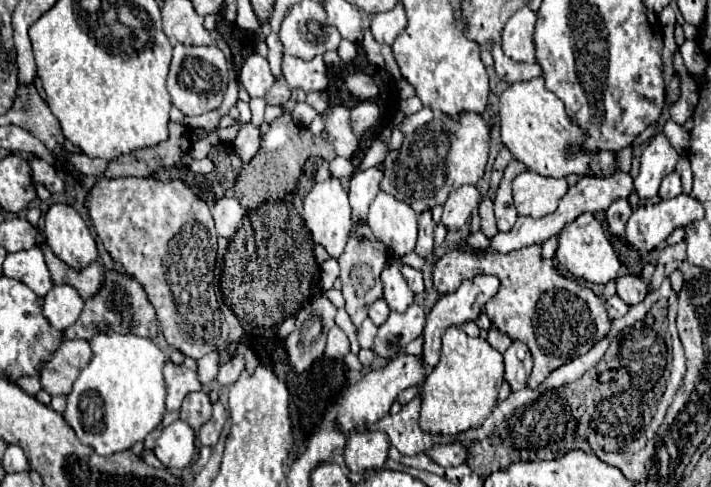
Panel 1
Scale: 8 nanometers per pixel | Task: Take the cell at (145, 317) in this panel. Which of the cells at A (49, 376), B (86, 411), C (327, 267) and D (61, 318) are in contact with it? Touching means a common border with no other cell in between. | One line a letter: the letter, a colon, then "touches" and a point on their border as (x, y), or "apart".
A: touches (78, 338)
B: touches (132, 333)
C: apart
D: touches (78, 317)

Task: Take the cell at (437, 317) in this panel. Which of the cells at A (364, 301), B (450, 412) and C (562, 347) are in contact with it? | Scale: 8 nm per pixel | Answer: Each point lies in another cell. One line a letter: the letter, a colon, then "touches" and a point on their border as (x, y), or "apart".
A: apart
B: touches (441, 343)
C: touches (495, 293)

